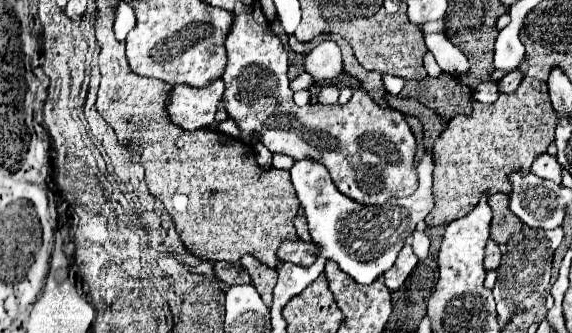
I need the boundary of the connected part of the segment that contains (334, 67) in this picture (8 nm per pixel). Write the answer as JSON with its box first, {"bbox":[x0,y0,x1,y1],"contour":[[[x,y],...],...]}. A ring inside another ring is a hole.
{"bbox":[305,41,343,105],"contour":[[[321,41],[305,55],[305,71],[313,77],[313,83],[321,87],[317,101],[323,105],[337,103],[339,87],[335,87],[333,81],[343,75],[343,63],[341,51],[333,41]]]}

